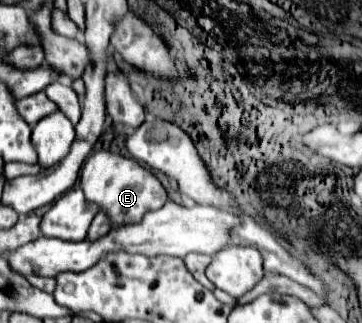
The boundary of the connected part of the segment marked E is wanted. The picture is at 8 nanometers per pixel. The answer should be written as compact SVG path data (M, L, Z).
M100 150L88 156L88 160L82 166L80 186L86 198L98 204L100 210L108 214L108 218L114 222L112 228L138 222L144 216L144 212L158 210L166 204L166 190L150 170L142 168L132 158L112 154L110 150Z

